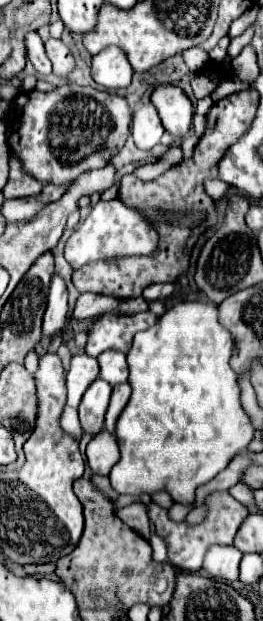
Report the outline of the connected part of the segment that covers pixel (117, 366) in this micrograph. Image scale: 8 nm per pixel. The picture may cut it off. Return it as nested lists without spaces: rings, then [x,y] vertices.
[[[106,350],[98,358],[100,364],[100,378],[108,384],[124,384],[128,382],[128,366],[126,366],[126,354],[116,350]]]

